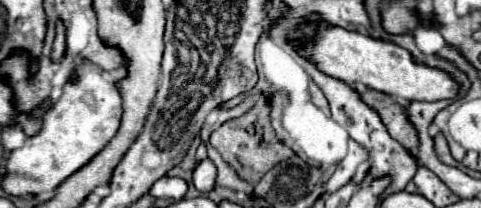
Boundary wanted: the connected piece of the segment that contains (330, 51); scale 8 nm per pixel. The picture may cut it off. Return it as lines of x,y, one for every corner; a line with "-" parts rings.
320,24
314,42
308,42
306,46
302,46
300,54
308,56
324,74
330,74
350,86
362,84
370,90
378,90
388,96
396,96
410,102
450,100
450,98
456,98
460,90
460,84
452,78
450,72
416,62
414,56
408,50
400,48
398,44
376,40
360,32
348,32
342,28
330,28

